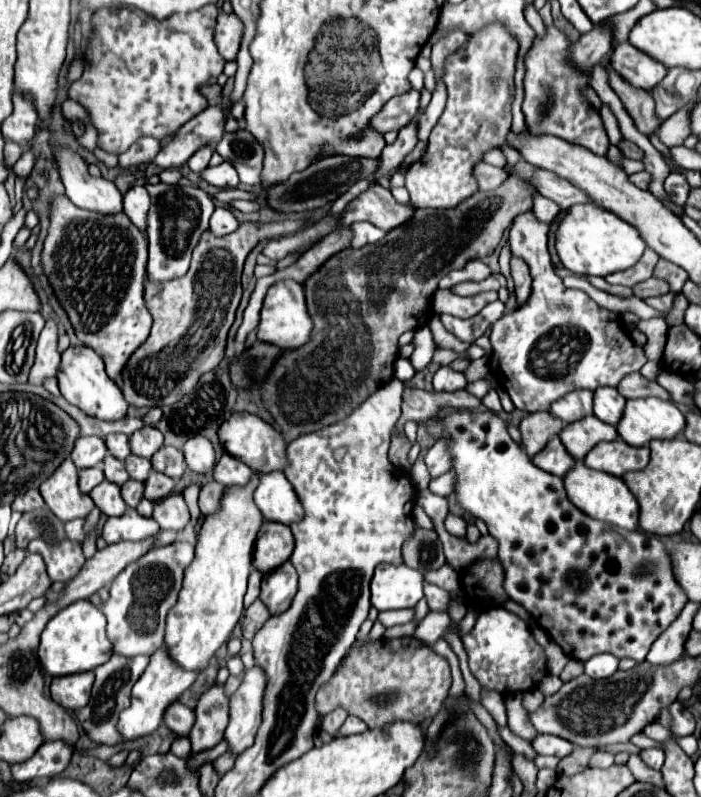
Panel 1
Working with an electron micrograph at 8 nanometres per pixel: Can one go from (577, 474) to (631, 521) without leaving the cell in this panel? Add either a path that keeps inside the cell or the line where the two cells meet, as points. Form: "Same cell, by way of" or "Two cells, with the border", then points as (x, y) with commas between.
Same cell, by way of (611, 512)

